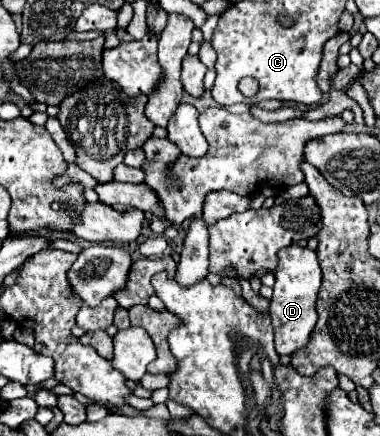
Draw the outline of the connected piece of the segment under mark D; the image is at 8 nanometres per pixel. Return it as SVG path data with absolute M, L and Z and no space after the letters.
M288 246L278 252L278 266L274 268L276 284L274 298L270 300L270 318L274 326L274 346L278 354L292 354L298 348L304 348L310 340L310 332L316 324L316 296L320 288L320 264L318 256L310 248Z

